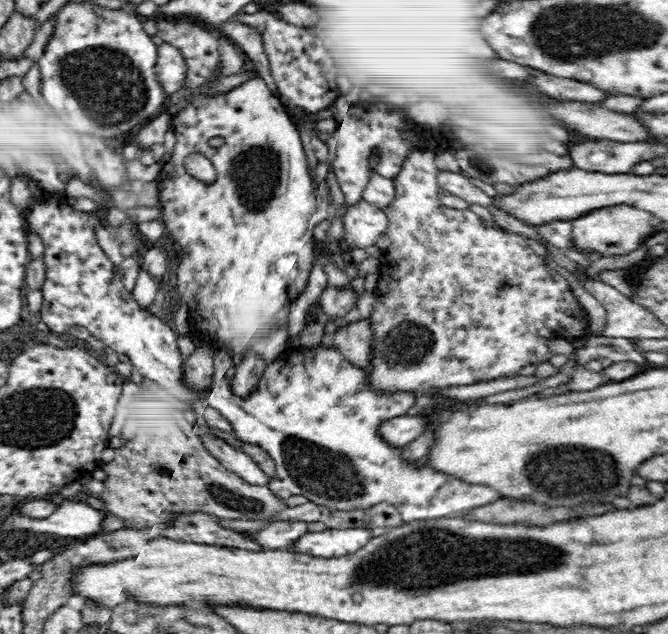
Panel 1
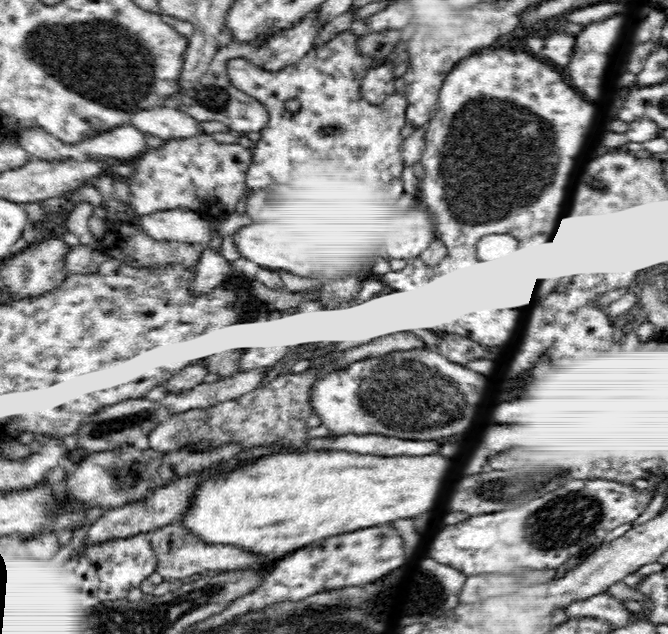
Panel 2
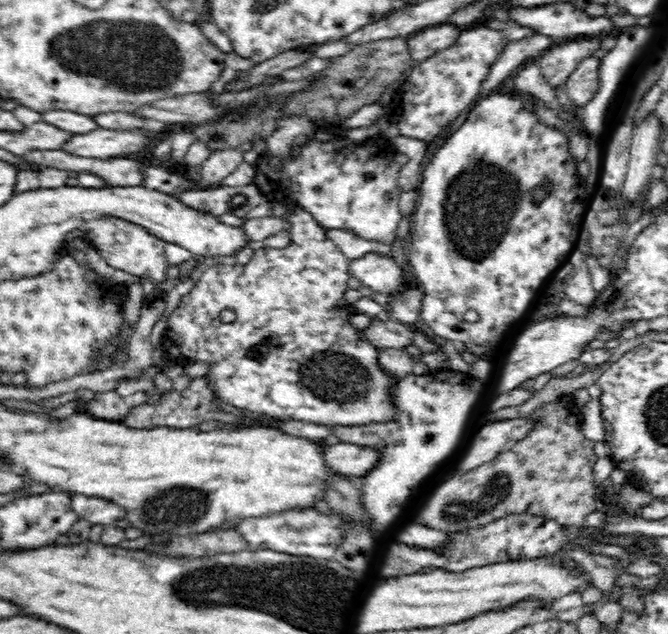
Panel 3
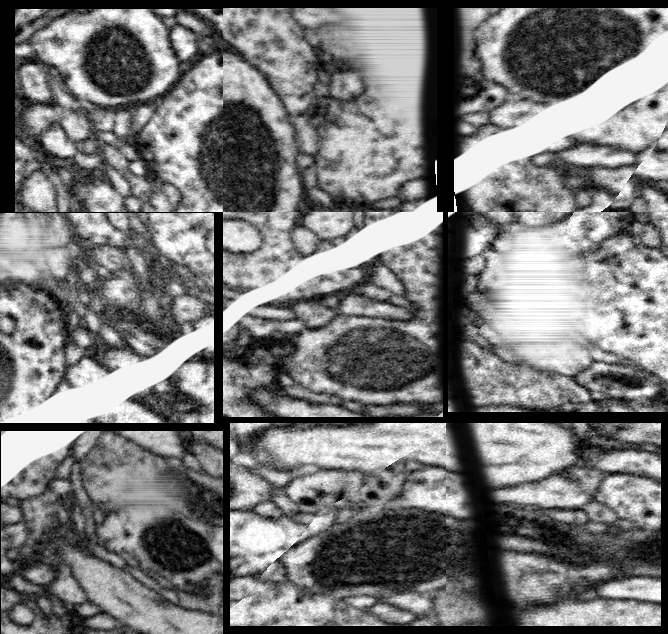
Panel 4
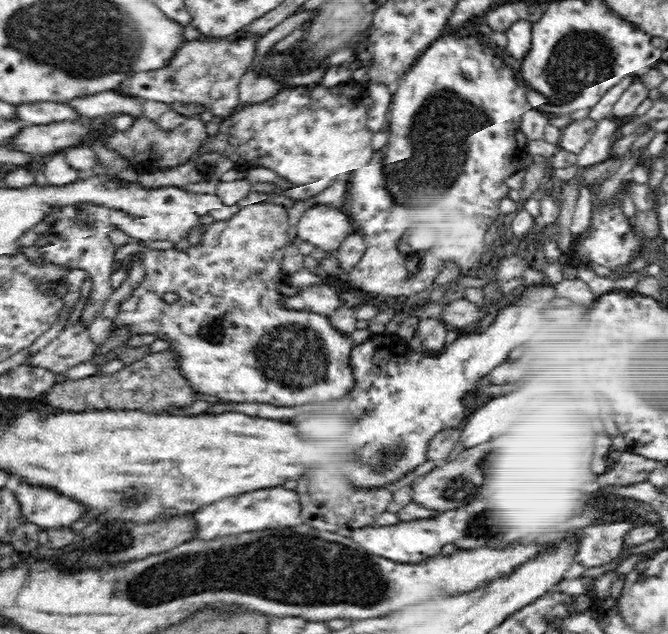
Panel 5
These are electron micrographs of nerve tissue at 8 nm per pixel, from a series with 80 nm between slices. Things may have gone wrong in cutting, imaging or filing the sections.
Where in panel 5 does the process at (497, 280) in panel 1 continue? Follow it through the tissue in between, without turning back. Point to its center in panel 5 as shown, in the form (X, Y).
(236, 337)

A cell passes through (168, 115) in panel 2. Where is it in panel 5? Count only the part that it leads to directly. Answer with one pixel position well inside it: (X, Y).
(110, 102)

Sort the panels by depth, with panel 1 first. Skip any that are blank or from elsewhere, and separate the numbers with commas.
1, 3, 5, 4, 2

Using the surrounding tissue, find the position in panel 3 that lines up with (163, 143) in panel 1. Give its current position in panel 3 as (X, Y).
(580, 164)

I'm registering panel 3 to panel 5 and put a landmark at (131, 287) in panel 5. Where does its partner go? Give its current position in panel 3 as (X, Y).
(190, 303)

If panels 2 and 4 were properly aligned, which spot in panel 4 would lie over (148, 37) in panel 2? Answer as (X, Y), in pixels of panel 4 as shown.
(514, 27)

